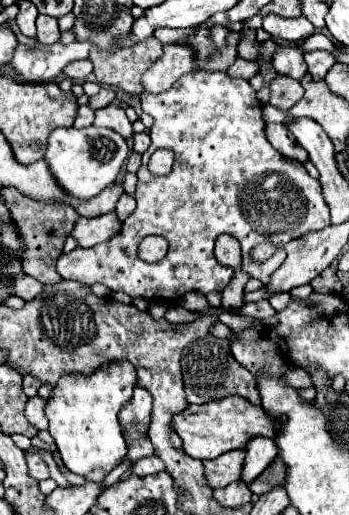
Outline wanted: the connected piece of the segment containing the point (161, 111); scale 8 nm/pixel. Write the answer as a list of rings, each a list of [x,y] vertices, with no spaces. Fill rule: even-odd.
[[[193,71],[185,73],[171,89],[159,95],[141,95],[141,107],[155,119],[155,123],[149,131],[151,147],[143,153],[143,163],[137,171],[139,183],[133,195],[137,209],[123,221],[121,233],[117,233],[111,241],[89,249],[77,247],[69,255],[61,255],[57,271],[63,279],[81,281],[85,285],[101,283],[111,291],[123,291],[131,297],[143,299],[173,301],[189,291],[207,295],[211,291],[225,289],[233,277],[233,269],[221,265],[213,255],[215,239],[221,233],[229,233],[241,243],[241,269],[261,283],[267,283],[271,273],[285,261],[285,253],[275,253],[269,261],[265,261],[265,265],[253,265],[249,253],[255,245],[271,241],[281,247],[309,231],[319,231],[331,225],[329,207],[323,199],[319,181],[307,173],[303,163],[283,157],[269,143],[265,135],[267,125],[263,121],[263,103],[255,97],[249,81],[229,77],[225,71]],[[159,147],[167,147],[175,153],[173,171],[165,177],[157,177],[147,171],[147,161]],[[147,235],[161,235],[169,243],[165,259],[155,265],[145,265],[145,261],[137,257],[137,245]]]

